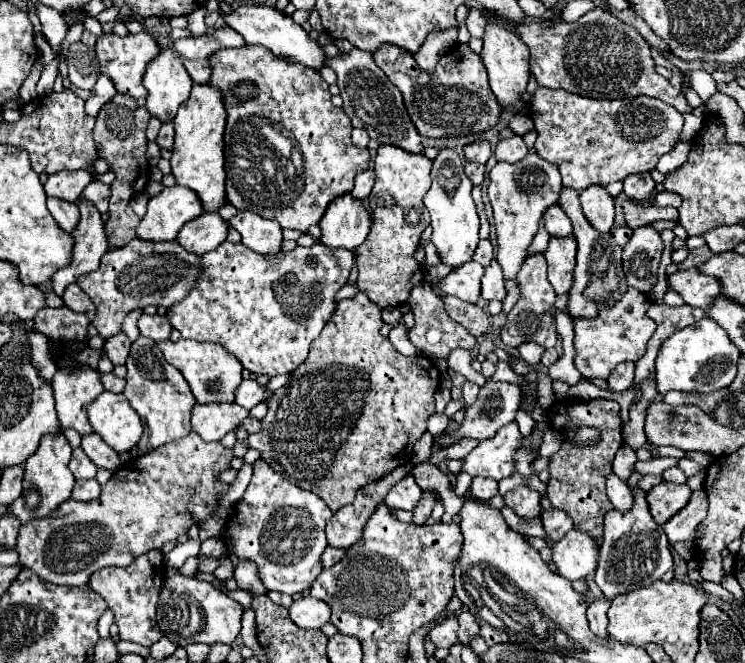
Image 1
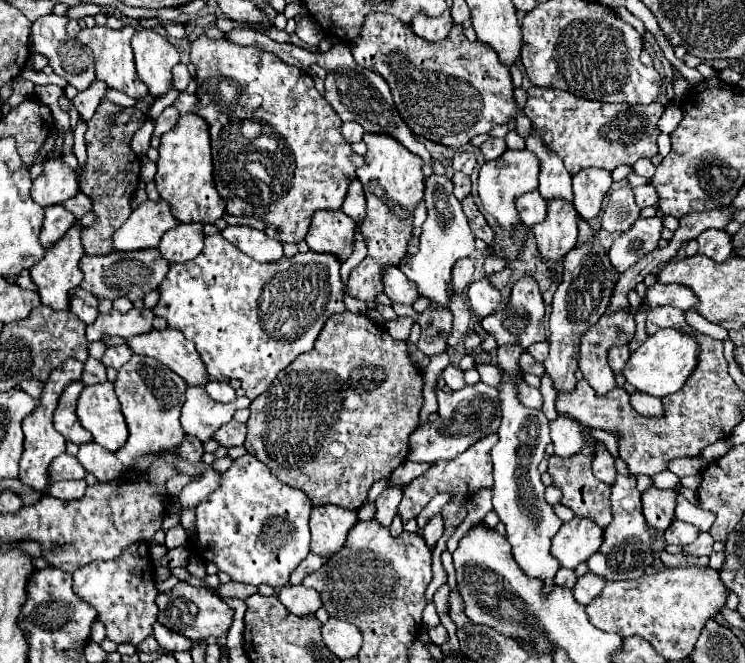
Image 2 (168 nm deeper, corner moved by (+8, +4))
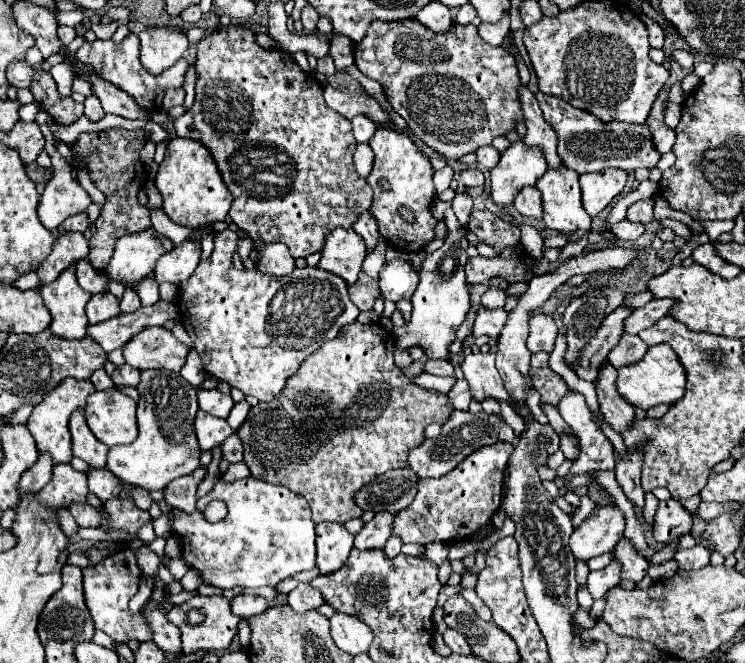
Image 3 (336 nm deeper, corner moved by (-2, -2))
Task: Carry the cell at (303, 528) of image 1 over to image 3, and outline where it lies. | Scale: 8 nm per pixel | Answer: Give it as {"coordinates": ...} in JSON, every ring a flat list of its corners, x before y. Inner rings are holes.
{"coordinates":[[252,475,234,483,218,479,214,489,198,499,194,513,186,515,174,509,172,527,182,539,184,561,202,573,204,583,220,589,276,587,282,579,316,567,314,521,308,501,284,485,274,485],[216,499,226,503,228,515,218,523,208,523,204,507]]}

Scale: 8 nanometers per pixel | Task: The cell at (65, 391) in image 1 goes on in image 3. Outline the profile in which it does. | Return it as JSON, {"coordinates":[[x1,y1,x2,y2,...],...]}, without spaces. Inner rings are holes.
{"coordinates":[[76,409,70,417,70,433,72,433,72,451,74,457,84,459,92,467,104,467,106,465,106,455,108,447,100,443,94,433,88,429,86,419,84,419,84,409]]}

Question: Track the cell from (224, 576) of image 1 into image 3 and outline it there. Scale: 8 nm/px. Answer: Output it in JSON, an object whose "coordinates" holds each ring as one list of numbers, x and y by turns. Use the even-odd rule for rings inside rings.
{"coordinates":[[190,567,190,569,186,571,186,575,180,579,180,583,182,583,184,591,192,591,192,589,198,589,198,587,202,585,202,575,200,575,200,571,198,571,198,569]]}

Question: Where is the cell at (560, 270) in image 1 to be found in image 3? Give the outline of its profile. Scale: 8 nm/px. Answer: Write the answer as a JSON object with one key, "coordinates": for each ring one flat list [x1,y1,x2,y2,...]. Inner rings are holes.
{"coordinates":[[566,167,560,169,548,169,542,177,540,183,536,185,538,191,542,193,542,207,544,207,544,225,552,231,558,231,562,235,568,235,568,241,580,241,588,231,590,231,590,215,582,209,580,201,580,185,578,185,578,173,570,171]]}

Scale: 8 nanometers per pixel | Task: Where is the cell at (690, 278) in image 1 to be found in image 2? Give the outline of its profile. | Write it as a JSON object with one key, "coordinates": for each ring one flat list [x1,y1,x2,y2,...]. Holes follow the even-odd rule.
{"coordinates":[[656,283,654,287,650,287,646,291,646,299,644,303,640,305,638,313,640,311,648,311,648,309,654,309,654,307,660,307,660,305,672,305,672,307,678,307,682,311,688,311,696,305,696,295,684,287,684,285,662,285,662,283]]}

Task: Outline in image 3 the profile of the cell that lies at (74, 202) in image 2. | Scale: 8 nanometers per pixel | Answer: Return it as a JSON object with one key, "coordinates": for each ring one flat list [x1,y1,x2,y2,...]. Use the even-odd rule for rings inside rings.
{"coordinates":[[76,213,68,217,60,227,60,231,80,231,80,233,84,233,86,229,88,229,88,213]]}

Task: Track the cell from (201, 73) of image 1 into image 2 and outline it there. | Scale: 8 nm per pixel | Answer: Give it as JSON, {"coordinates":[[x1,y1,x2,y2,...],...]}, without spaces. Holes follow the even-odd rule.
{"coordinates":[[182,63,174,65,174,69,172,69,172,87,178,89,178,91,184,91,188,81,190,81,190,73,188,73,186,65,182,65]]}

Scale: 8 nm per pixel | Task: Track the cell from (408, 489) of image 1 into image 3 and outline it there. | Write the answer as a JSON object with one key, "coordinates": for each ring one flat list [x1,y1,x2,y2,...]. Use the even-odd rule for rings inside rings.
{"coordinates":[[382,511,378,513,370,523,364,525,364,529,356,535,354,547,358,549,384,549,386,541,392,535,394,527,394,517,396,513,392,511]]}

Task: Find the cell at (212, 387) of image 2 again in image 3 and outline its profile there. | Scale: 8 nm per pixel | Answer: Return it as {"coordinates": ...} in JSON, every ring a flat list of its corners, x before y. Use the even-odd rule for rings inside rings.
{"coordinates":[[200,389,198,391,198,403,200,403,200,409,204,409,206,413,216,415,216,417,224,417,224,419,228,417,230,409,234,407,232,397,220,393,218,389,214,389,214,391]]}

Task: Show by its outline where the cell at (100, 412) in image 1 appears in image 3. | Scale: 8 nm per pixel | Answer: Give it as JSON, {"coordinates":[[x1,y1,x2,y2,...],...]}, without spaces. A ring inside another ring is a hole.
{"coordinates":[[114,387,96,391,86,401,86,423,104,445,128,445,138,435,136,403]]}

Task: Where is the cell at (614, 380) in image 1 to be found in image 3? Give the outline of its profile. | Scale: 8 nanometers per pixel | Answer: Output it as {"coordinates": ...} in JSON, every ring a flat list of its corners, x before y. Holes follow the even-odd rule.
{"coordinates":[[624,333,620,337,620,343,610,351,608,363,614,365,616,369,632,365,632,363,640,361,646,355,646,349,648,349,648,345,644,345,644,341,638,335]]}

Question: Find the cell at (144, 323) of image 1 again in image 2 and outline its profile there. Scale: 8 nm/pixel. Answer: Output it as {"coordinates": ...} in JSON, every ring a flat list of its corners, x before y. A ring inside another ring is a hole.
{"coordinates":[[112,309,110,313,100,313,98,319,86,327,86,337,88,341,100,341,104,335,118,335,118,337,132,337,132,335,142,335,152,331,152,319,154,311,152,309,130,309,128,313,120,313]]}

